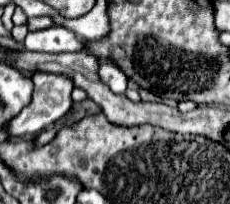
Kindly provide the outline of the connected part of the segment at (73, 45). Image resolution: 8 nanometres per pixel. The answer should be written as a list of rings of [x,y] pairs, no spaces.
[[[48,27],[40,31],[30,31],[24,39],[24,47],[30,51],[44,53],[64,53],[64,51],[86,51],[86,43],[80,41],[74,31],[66,27]]]

